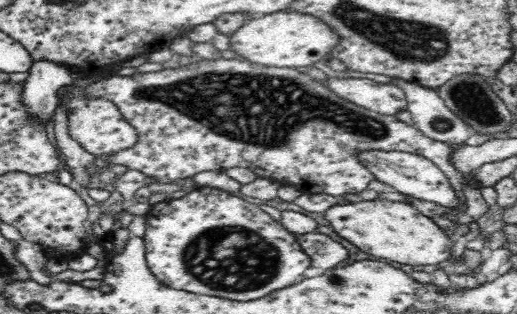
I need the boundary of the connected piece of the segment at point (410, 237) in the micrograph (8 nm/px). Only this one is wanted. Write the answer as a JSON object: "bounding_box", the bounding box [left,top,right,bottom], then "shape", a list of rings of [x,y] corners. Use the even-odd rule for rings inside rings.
{"bounding_box":[324,195,452,265],"shape":[[[374,195],[358,203],[335,204],[324,212],[324,218],[333,231],[374,257],[403,264],[428,265],[448,261],[452,257],[451,238],[429,217],[422,215],[407,203],[378,199]]]}

